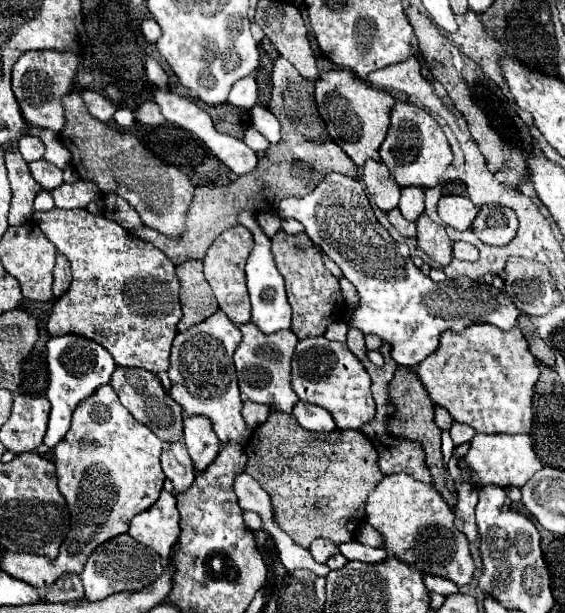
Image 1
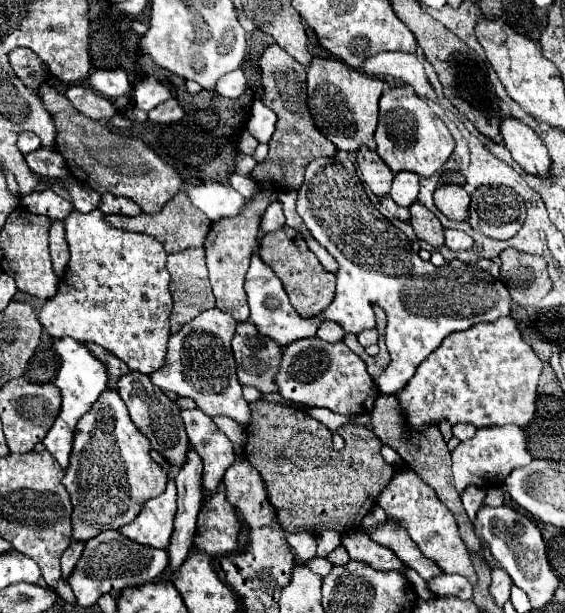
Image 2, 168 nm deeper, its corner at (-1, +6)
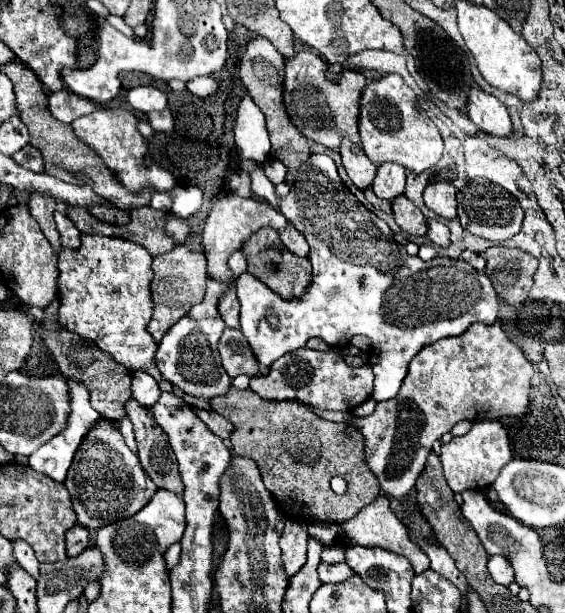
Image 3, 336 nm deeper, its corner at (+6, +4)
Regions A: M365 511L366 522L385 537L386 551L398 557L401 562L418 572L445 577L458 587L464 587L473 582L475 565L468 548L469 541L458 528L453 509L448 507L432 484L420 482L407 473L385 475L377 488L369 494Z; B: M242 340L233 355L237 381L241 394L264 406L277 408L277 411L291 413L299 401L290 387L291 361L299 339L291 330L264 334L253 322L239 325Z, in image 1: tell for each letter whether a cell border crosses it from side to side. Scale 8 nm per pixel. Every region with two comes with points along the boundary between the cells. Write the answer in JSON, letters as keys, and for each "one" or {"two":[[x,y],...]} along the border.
{"A":"one","B":"one"}

